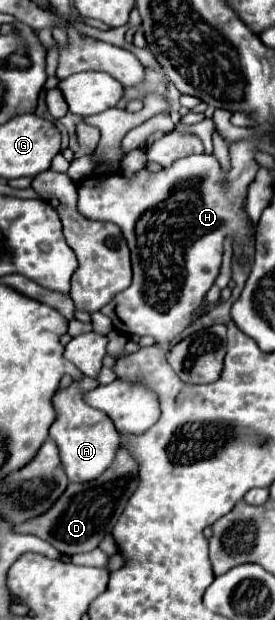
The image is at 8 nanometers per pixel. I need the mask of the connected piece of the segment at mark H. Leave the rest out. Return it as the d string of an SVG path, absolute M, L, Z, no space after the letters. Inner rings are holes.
M236 141L228 148L230 170L225 175L217 159L203 153L183 157L171 167L157 173L141 169L133 179L125 179L119 173L91 173L79 183L79 211L85 217L119 225L127 247L131 249L133 283L105 307L105 315L111 319L119 319L129 333L151 335L156 343L173 341L173 337L177 337L191 323L193 311L201 305L205 293L215 283L222 265L225 237L231 235L233 243L245 243L249 239L249 219L241 215L239 209L257 173L257 163L253 159L257 147L251 141Z

